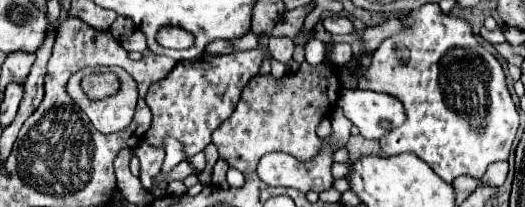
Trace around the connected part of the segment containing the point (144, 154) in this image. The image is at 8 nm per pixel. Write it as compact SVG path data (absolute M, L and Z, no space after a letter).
M141 141L141 143L135 147L135 155L137 155L139 161L141 161L141 173L139 173L141 185L150 191L153 187L153 177L157 177L157 173L161 171L161 163L163 163L163 159L165 159L165 151L153 149L153 147L149 147L145 141Z

